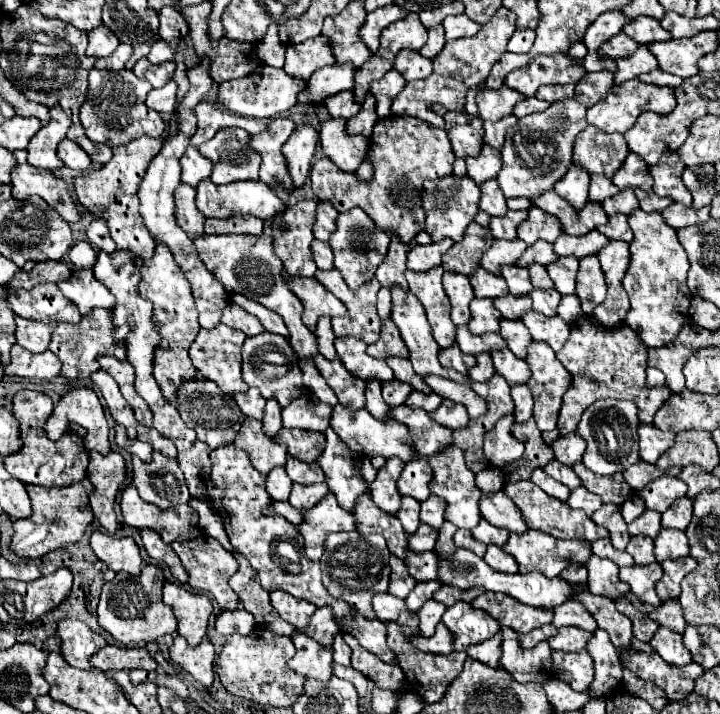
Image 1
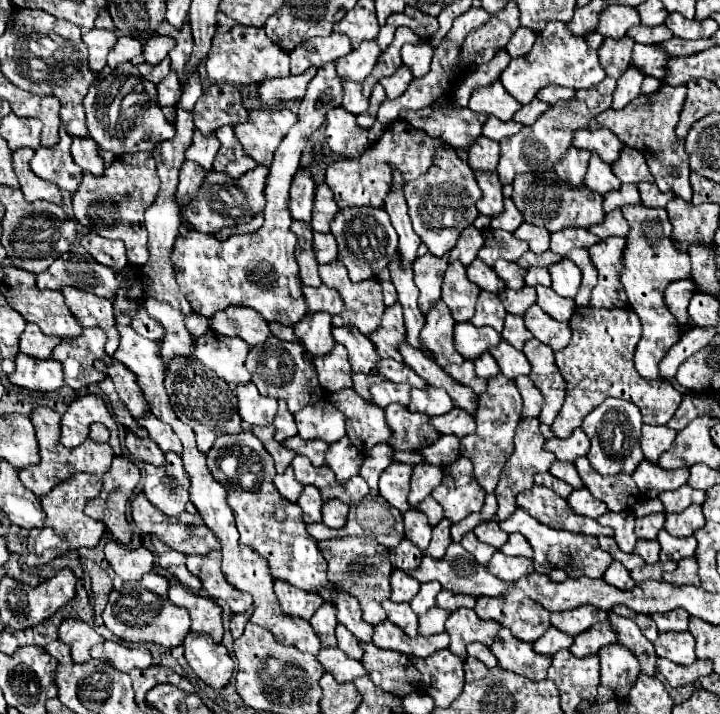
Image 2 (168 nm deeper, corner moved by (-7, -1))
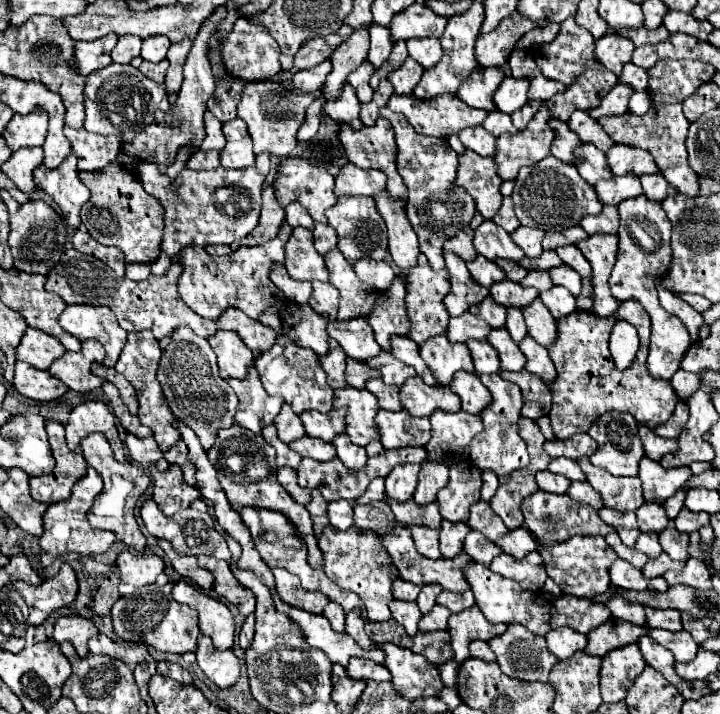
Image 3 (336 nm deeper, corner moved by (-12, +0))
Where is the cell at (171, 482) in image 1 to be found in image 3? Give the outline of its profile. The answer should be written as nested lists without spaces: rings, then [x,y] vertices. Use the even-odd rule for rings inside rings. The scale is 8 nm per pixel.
[[[172,464],[166,472],[160,472],[156,466],[150,466],[150,476],[154,482],[152,498],[166,516],[174,516],[176,512],[188,508],[196,498],[200,498],[198,490],[194,490],[184,480],[182,470],[176,464]]]

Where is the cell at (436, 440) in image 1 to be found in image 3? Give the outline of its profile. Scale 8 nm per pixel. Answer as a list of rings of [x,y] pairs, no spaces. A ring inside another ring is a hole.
[[[378,410],[376,422],[380,422],[380,442],[384,448],[426,446],[430,438],[430,420],[412,416],[408,410],[388,412]]]

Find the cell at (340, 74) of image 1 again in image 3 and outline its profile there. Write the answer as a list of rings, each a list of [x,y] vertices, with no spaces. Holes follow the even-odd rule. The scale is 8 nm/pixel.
[[[372,24],[370,26],[370,50],[368,50],[368,62],[374,68],[380,68],[384,60],[388,60],[392,52],[392,42],[390,42],[390,30],[386,26]]]

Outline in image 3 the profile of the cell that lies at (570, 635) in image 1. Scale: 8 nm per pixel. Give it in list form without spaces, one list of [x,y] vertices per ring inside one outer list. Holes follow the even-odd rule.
[[[610,618],[608,622],[600,624],[596,630],[588,632],[588,644],[584,652],[590,656],[604,656],[610,650],[636,642],[636,638],[640,638],[646,632],[648,630],[644,626],[636,626],[632,622]]]

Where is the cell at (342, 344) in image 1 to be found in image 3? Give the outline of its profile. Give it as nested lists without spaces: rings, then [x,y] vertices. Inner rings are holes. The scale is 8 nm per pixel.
[[[366,318],[330,322],[328,334],[344,348],[350,358],[358,362],[366,362],[368,358],[374,358],[380,352],[380,346],[376,346],[376,340],[372,338],[372,328],[368,326]]]

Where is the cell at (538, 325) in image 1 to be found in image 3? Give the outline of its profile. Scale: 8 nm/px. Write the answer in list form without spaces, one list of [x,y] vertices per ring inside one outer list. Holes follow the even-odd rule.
[[[536,298],[530,306],[522,310],[526,314],[528,334],[542,346],[552,346],[556,342],[556,320],[548,314],[548,308]]]

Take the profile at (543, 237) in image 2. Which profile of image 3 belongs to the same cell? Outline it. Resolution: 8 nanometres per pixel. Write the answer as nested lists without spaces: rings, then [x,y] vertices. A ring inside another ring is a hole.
[[[520,226],[516,232],[512,232],[512,240],[516,240],[516,244],[524,250],[524,254],[528,258],[538,256],[544,250],[542,238],[544,238],[544,230],[536,230],[536,228]]]

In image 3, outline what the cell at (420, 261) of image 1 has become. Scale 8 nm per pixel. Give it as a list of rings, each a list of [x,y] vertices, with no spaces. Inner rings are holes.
[[[430,264],[426,266],[416,266],[408,278],[406,286],[406,302],[408,302],[408,316],[412,318],[412,330],[408,332],[408,338],[412,338],[416,344],[424,344],[430,336],[446,332],[448,326],[448,312],[444,310],[444,296],[450,290],[450,278],[448,278],[448,268],[442,270],[432,270]]]

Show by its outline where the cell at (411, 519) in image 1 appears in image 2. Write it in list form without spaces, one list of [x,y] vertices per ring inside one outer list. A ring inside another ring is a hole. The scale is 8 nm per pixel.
[[[409,509],[403,515],[403,521],[405,521],[405,537],[421,551],[425,551],[431,541],[431,525],[427,523],[427,517],[415,509]]]

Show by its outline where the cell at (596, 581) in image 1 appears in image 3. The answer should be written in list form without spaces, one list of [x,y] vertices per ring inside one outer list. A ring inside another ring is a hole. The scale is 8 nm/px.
[[[618,558],[612,566],[610,566],[610,578],[612,578],[612,584],[614,586],[620,586],[620,588],[626,588],[626,590],[666,590],[668,588],[668,582],[660,576],[660,578],[654,578],[654,584],[652,580],[646,580],[642,576],[642,572],[634,566],[630,566],[626,560]]]

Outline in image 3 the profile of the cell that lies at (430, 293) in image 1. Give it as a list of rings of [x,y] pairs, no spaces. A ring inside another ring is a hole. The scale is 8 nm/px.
[[[446,334],[428,338],[428,342],[420,346],[420,356],[426,362],[426,366],[432,370],[432,374],[436,374],[442,386],[450,384],[454,372],[458,370],[474,372],[472,356],[468,354],[466,344],[452,344],[448,342]]]

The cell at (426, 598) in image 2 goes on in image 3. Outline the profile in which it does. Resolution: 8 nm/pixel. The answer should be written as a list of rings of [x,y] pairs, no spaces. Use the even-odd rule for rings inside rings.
[[[428,584],[428,586],[422,586],[418,598],[416,598],[416,604],[420,608],[422,614],[428,614],[432,610],[432,606],[436,604],[436,596],[438,592],[442,592],[442,586],[440,584]]]

